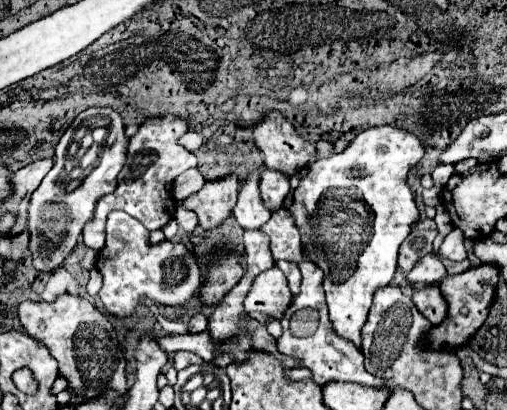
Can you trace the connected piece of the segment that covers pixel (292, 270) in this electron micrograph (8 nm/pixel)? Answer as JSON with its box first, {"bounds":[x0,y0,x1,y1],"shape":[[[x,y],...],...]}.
{"bounds":[275,260,302,294],"shape":[[[280,260],[275,262],[275,265],[286,274],[286,278],[288,278],[288,286],[290,286],[290,290],[294,292],[294,294],[298,294],[298,290],[300,290],[300,285],[302,281],[301,272],[298,270],[298,266],[294,264],[292,261]]]}

